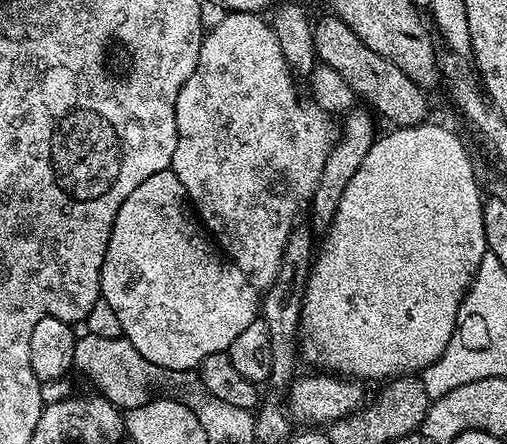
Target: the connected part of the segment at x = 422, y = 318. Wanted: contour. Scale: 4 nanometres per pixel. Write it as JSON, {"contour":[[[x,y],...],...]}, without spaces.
{"contour":[[[425,122],[418,126],[410,126],[409,128],[391,129],[392,133],[389,136],[381,135],[376,138],[373,145],[370,146],[369,153],[362,159],[362,164],[358,166],[358,170],[354,171],[354,176],[346,183],[345,192],[338,202],[337,212],[334,214],[333,222],[328,228],[328,232],[322,236],[324,242],[324,249],[315,253],[312,261],[312,267],[308,269],[308,281],[304,283],[304,290],[302,293],[302,303],[300,306],[300,322],[298,325],[298,352],[308,364],[313,364],[313,369],[323,370],[328,374],[339,374],[344,378],[355,378],[361,382],[369,382],[368,380],[382,380],[387,381],[389,378],[398,376],[407,376],[409,374],[423,373],[425,368],[429,368],[446,350],[446,346],[450,342],[450,338],[456,329],[456,319],[458,318],[458,310],[460,303],[464,301],[464,296],[468,292],[468,287],[472,285],[473,278],[476,277],[478,266],[482,262],[482,258],[489,252],[488,243],[486,242],[486,230],[482,226],[482,206],[484,205],[485,197],[480,196],[480,184],[476,181],[476,168],[472,165],[472,160],[468,157],[468,148],[451,132],[448,128],[443,128],[440,124],[432,124],[433,122]]]}

